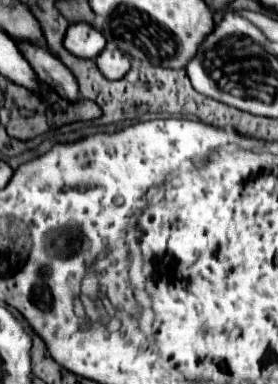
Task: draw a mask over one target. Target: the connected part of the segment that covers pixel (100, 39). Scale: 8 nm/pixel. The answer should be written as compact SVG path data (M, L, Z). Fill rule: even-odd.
M88 23L70 25L62 43L72 55L76 55L80 59L94 59L106 47L104 35L100 31L96 31L94 27L90 27Z

